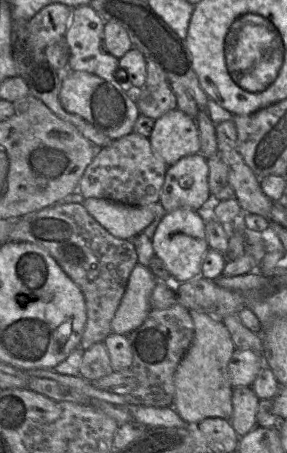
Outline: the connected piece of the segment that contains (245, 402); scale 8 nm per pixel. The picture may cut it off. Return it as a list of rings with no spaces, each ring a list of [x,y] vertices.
[[[251,387],[232,389],[232,416],[229,420],[239,437],[243,437],[257,426],[256,413],[259,399]]]

